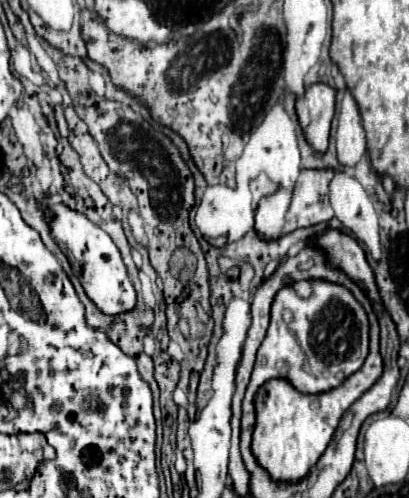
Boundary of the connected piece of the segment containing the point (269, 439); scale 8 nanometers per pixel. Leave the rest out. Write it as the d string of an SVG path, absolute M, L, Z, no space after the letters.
M370 300L362 304L370 318L370 354L362 368L348 376L338 388L322 394L298 392L286 378L266 382L256 394L256 428L252 434L252 452L274 480L298 482L324 454L342 414L354 404L382 374L382 358L378 350L378 320Z

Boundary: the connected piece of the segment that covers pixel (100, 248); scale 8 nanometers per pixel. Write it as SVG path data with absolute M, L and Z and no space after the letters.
M56 204L52 208L46 208L48 224L52 228L52 236L56 244L66 254L74 274L80 278L88 298L98 306L102 314L116 316L128 310L136 308L136 290L128 278L126 266L122 262L120 250L112 242L112 238L94 222L90 222L84 214L74 212L66 208L64 204Z

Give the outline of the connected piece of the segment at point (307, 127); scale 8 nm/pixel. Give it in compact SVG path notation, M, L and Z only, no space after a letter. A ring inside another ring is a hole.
M316 82L316 84L310 84L302 96L296 98L296 110L298 110L298 118L300 118L300 124L306 132L306 138L310 142L310 146L316 150L316 152L326 152L328 148L328 134L330 134L330 124L332 124L332 118L334 118L334 112L336 112L336 90L324 82Z

